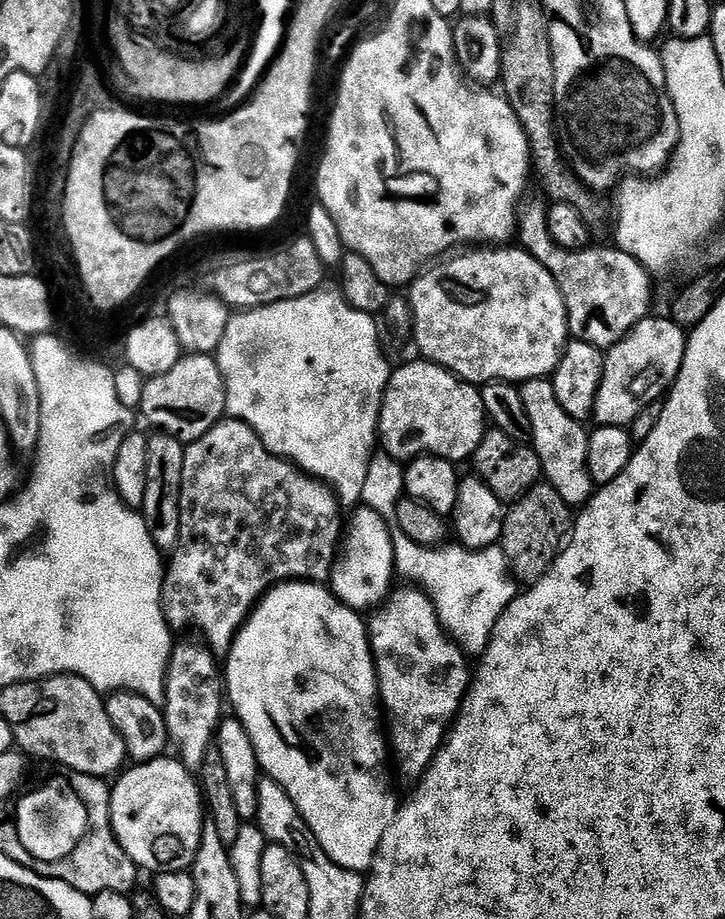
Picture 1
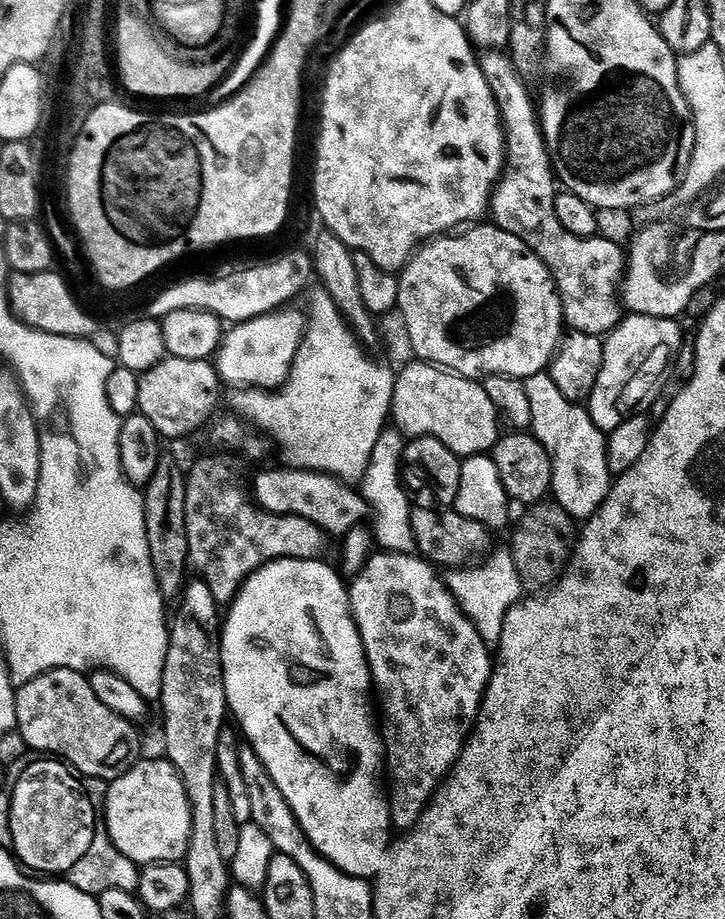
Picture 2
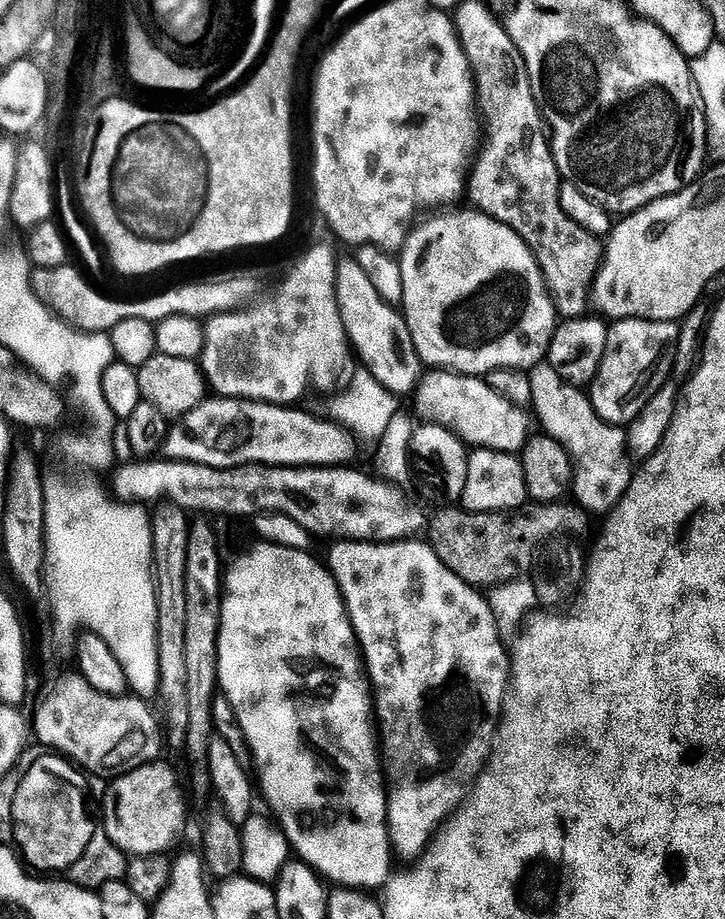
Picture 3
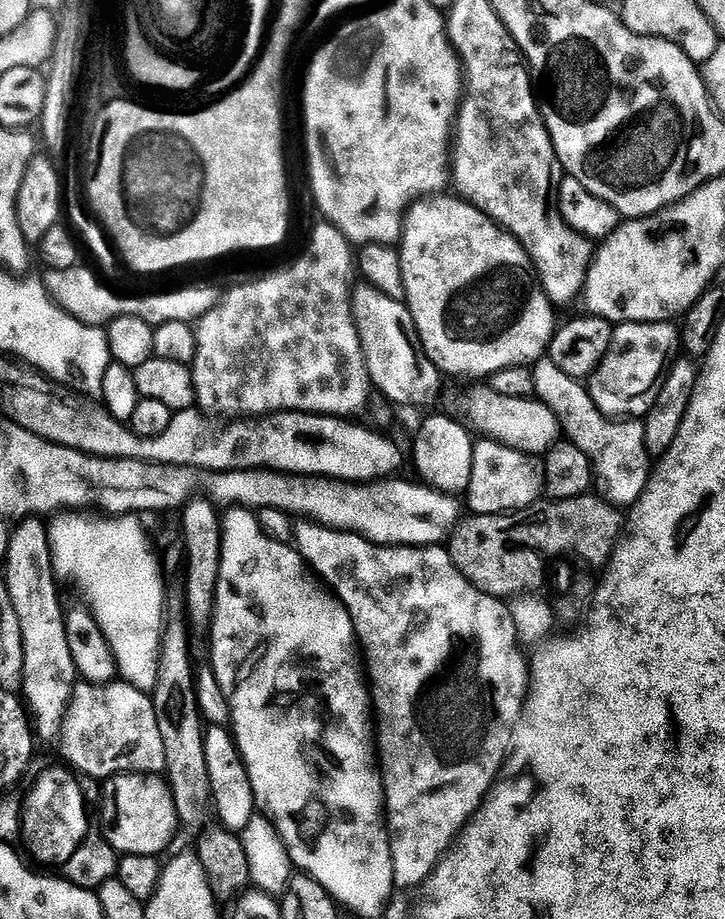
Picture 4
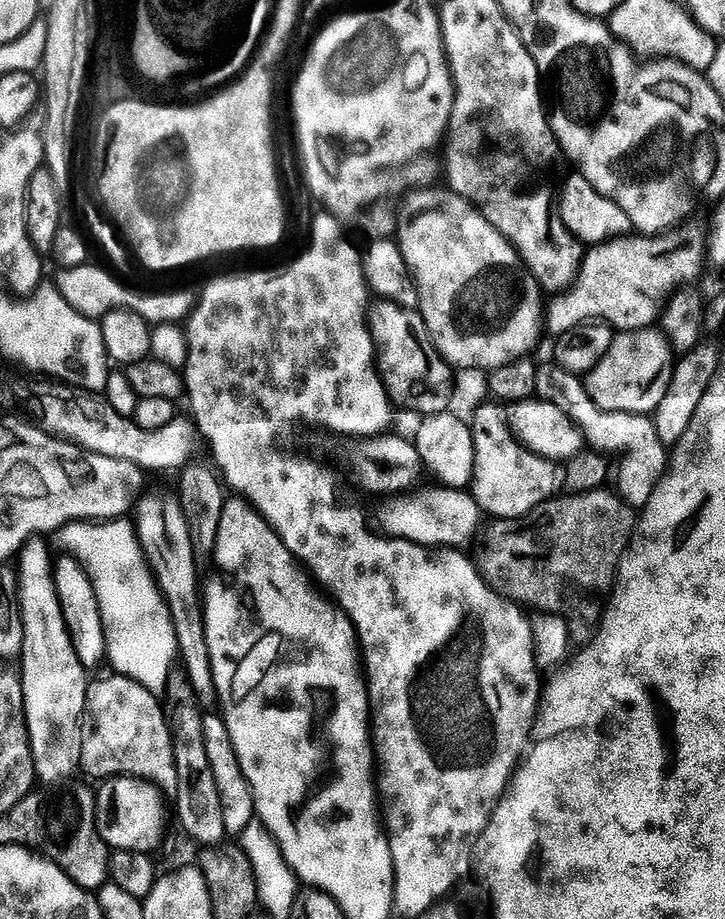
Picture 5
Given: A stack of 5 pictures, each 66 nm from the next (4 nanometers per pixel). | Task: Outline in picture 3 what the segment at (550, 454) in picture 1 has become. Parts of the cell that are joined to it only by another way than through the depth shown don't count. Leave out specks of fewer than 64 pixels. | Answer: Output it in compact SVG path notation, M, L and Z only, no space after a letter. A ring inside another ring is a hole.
M546 360L540 361L535 367L529 369L532 412L538 416L538 420L543 428L543 433L552 440L558 442L565 449L573 465L572 478L570 483L571 495L574 494L573 501L583 510L592 514L607 515L619 504L625 490L629 488L626 482L632 466L626 460L628 455L628 434L620 426L606 423L594 410L591 397L573 384L568 384Z

